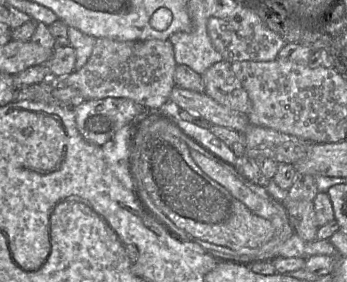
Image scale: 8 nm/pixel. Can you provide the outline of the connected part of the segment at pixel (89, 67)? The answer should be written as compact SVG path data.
M97 38L88 61L78 71L73 71L56 84L64 84L78 89L85 100L103 98L128 98L143 106L160 108L170 106L169 99L173 88L176 69L173 45L169 40L116 41L109 38Z

